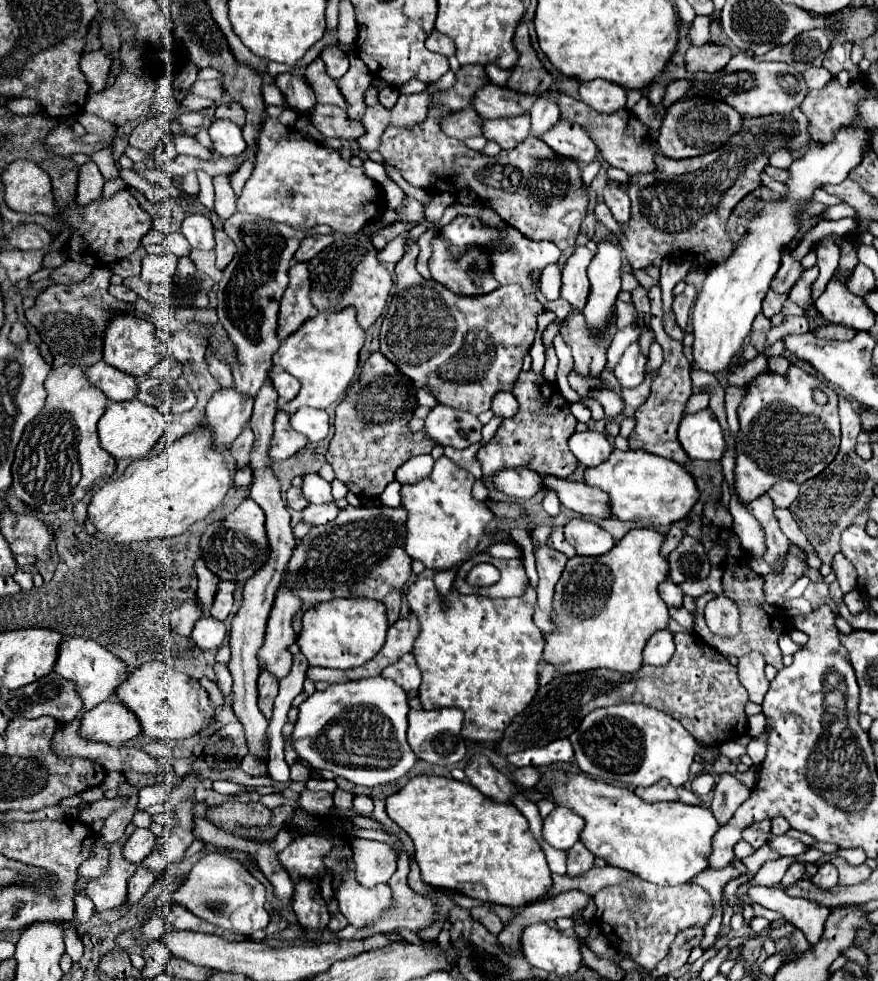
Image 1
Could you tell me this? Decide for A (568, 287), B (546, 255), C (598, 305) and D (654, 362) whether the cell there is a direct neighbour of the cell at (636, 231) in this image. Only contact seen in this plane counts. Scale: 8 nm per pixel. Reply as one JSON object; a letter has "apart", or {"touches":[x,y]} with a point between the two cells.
{"A":"apart","B":"apart","C":{"touches":[621,251]},"D":"apart"}

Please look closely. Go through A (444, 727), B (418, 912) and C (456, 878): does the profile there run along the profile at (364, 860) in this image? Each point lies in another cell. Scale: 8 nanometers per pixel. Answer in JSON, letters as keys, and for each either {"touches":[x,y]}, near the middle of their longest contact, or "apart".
{"A":"apart","B":{"touches":[397,862]},"C":"apart"}

